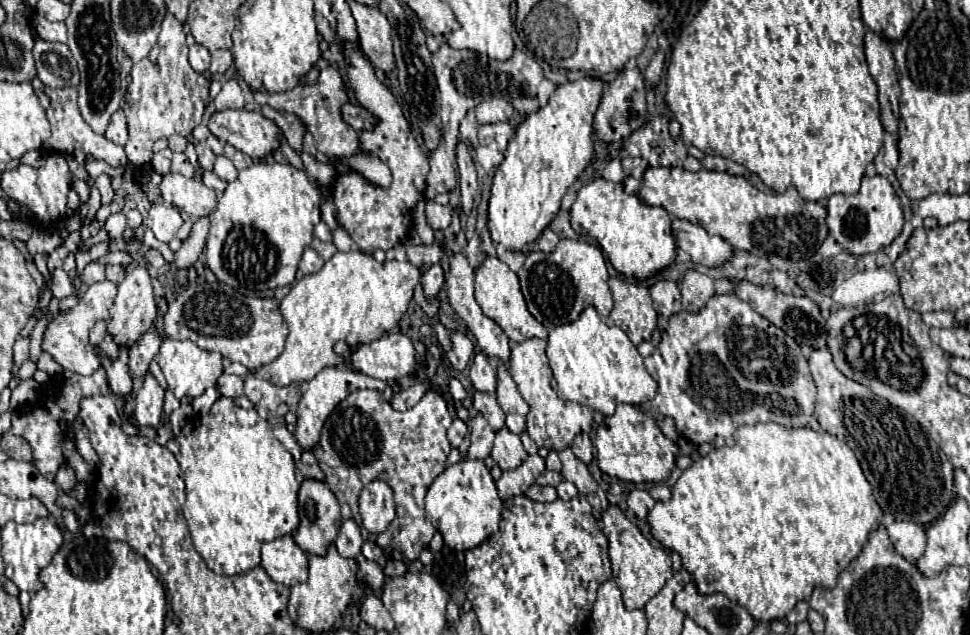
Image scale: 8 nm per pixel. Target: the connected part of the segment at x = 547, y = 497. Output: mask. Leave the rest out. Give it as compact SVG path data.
M533 484L525 492L525 496L535 500L535 502L553 502L553 500L557 500L557 492L555 492L553 486L539 486L539 484Z

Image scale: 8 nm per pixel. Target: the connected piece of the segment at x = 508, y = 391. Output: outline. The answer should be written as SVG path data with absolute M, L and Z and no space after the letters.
M499 360L497 364L497 402L503 408L507 420L505 426L513 434L521 434L525 430L525 416L529 412L529 404L521 398L511 374L507 372L507 366Z

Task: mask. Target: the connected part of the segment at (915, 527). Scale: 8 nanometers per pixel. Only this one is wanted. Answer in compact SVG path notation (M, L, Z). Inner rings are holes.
M893 522L889 528L889 540L895 550L907 560L915 562L925 552L925 528L915 522Z

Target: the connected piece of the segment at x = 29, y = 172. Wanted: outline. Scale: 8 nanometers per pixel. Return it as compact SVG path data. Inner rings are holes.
M49 154L47 164L43 168L21 164L15 170L5 170L1 176L1 188L9 198L17 200L21 206L27 206L43 226L51 226L53 222L71 216L71 210L67 208L69 166L63 154Z

